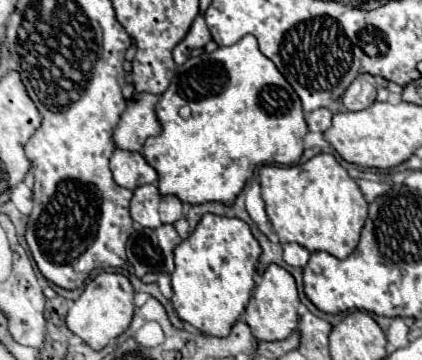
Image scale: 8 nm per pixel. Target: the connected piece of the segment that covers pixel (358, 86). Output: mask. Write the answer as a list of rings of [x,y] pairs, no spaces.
[[[363,73],[347,87],[341,103],[347,111],[363,111],[375,103],[375,97],[377,97],[375,77],[369,73]]]

